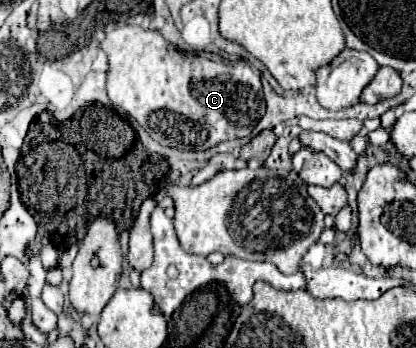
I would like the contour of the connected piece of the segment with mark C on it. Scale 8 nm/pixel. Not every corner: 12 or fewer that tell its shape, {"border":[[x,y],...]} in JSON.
{"border":[[106,32],[108,96],[156,142],[208,150],[266,112],[246,62]]}

